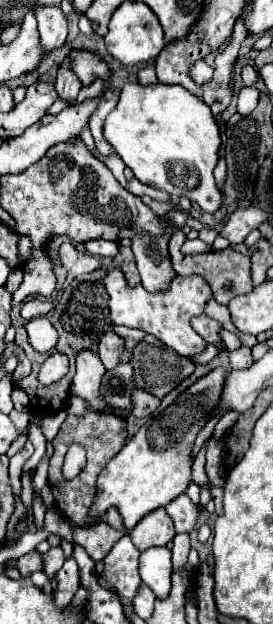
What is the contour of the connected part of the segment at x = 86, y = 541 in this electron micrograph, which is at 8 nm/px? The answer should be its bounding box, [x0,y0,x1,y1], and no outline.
[73,522,123,562]

